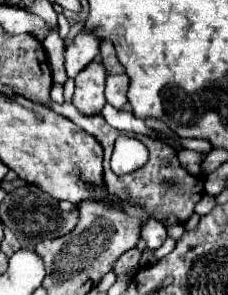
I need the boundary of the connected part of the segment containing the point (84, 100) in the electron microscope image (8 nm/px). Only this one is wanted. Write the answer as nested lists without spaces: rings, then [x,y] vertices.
[[[91,62],[75,76],[73,106],[81,114],[99,114],[107,104],[105,100],[105,68],[103,64]]]

